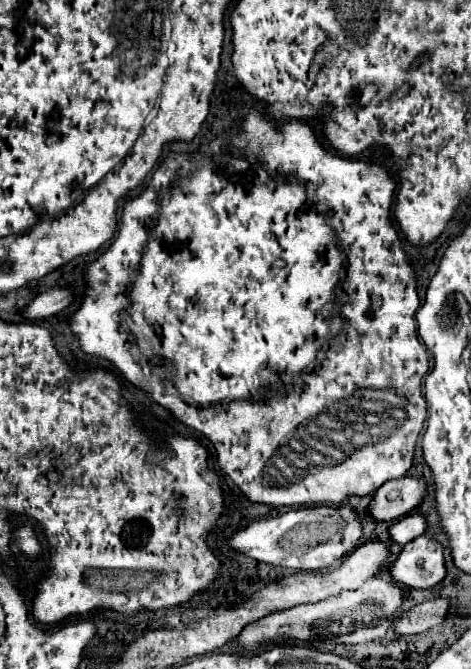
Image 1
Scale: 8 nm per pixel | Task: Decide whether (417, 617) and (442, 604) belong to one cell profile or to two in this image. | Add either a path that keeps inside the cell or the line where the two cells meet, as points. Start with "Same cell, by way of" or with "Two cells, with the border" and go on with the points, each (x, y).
Same cell, by way of (430, 610)

